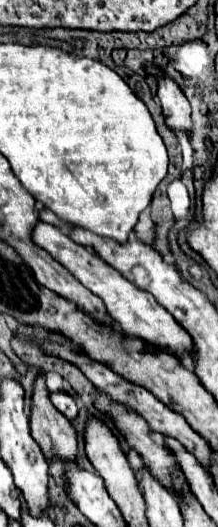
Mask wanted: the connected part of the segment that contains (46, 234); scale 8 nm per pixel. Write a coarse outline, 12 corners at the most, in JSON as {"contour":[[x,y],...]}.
{"contour":[[37,221],[31,241],[131,337],[187,357],[191,337],[91,249]]}

